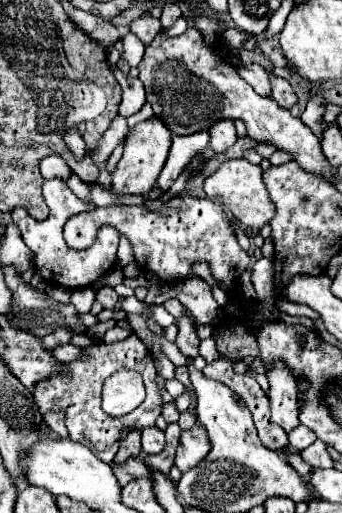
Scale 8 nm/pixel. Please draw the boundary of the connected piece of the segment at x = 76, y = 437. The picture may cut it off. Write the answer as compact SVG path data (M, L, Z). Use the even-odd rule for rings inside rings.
M134 333L118 343L94 343L94 345L84 347L82 357L78 357L76 361L64 363L64 369L66 369L66 373L58 373L58 375L50 377L48 381L38 381L34 385L34 401L42 415L48 411L62 411L66 415L66 427L68 427L70 439L76 443L82 443L88 449L92 449L94 453L98 453L98 457L102 461L110 463L114 459L114 455L116 455L114 449L118 449L118 443L126 437L126 433L130 433L132 429L146 429L156 423L156 417L160 415L160 409L162 409L162 399L160 399L158 387L154 383L156 367L154 367L150 349ZM122 369L138 371L144 377L146 401L140 405L140 409L132 411L126 417L110 417L100 407L102 385L110 373L116 373Z

